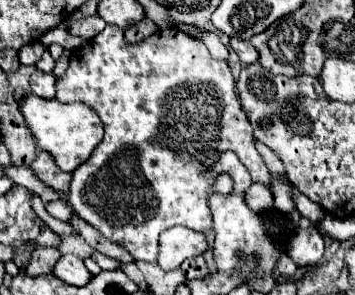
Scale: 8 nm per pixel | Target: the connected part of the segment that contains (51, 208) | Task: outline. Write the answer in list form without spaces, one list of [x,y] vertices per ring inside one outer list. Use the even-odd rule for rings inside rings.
[[[52,201],[46,205],[46,209],[52,217],[58,217],[60,221],[70,221],[70,217],[74,217],[74,209],[64,201]]]

